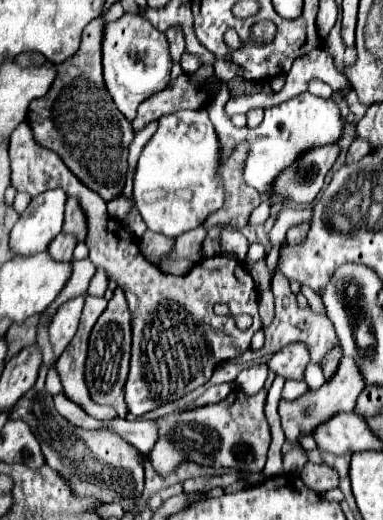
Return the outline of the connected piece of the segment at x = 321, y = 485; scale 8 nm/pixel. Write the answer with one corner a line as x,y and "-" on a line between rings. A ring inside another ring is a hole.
307,462
307,466
305,466
303,472
301,472
301,478
303,478
303,482
305,482
311,490
315,490
315,492
319,492
319,494
323,494
323,492
333,490
333,488
339,486
339,476
337,476
337,472
335,472
331,466
327,466
327,464

